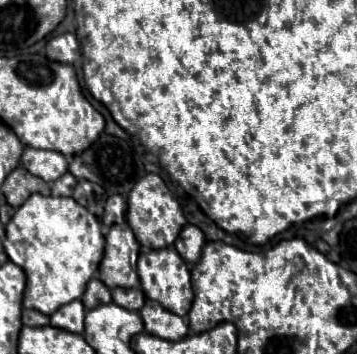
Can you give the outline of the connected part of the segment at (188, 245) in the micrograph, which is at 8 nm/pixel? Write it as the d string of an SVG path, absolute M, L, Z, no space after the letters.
M184 225L182 233L178 235L178 241L174 241L174 247L182 259L196 263L202 255L204 243L206 243L204 233L196 225Z

